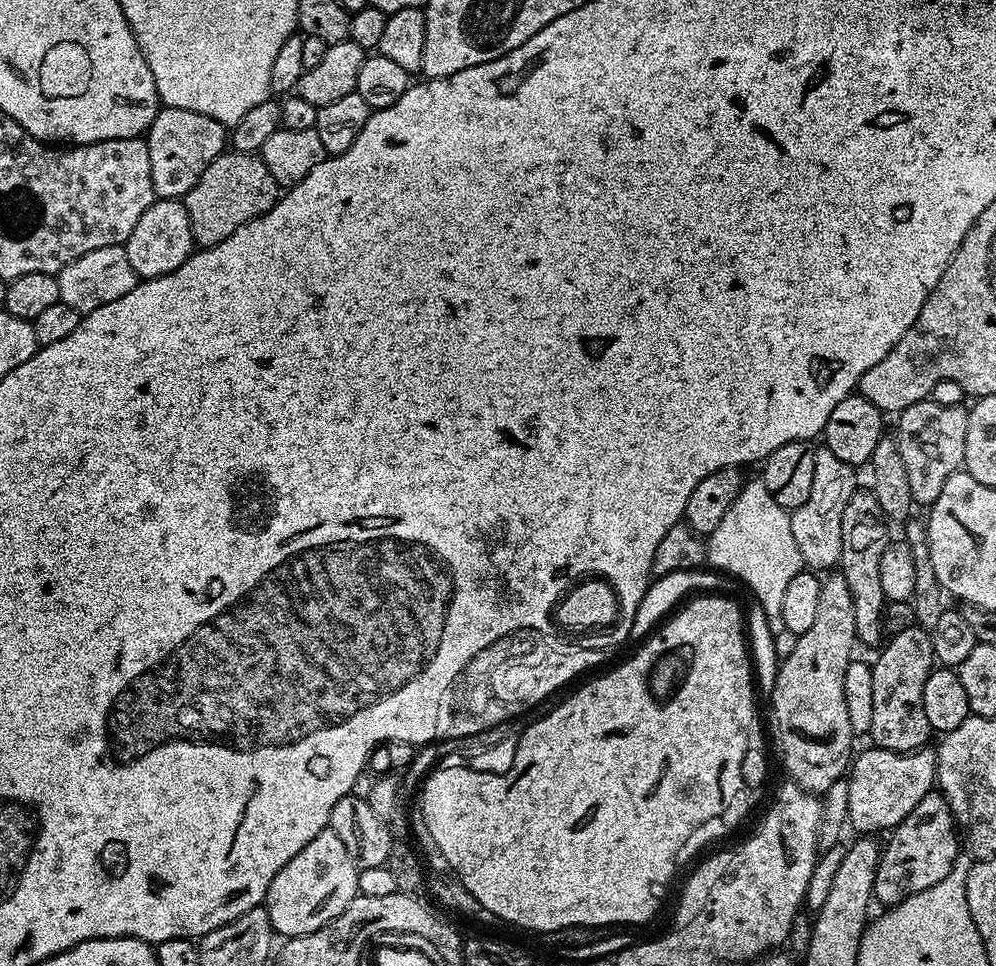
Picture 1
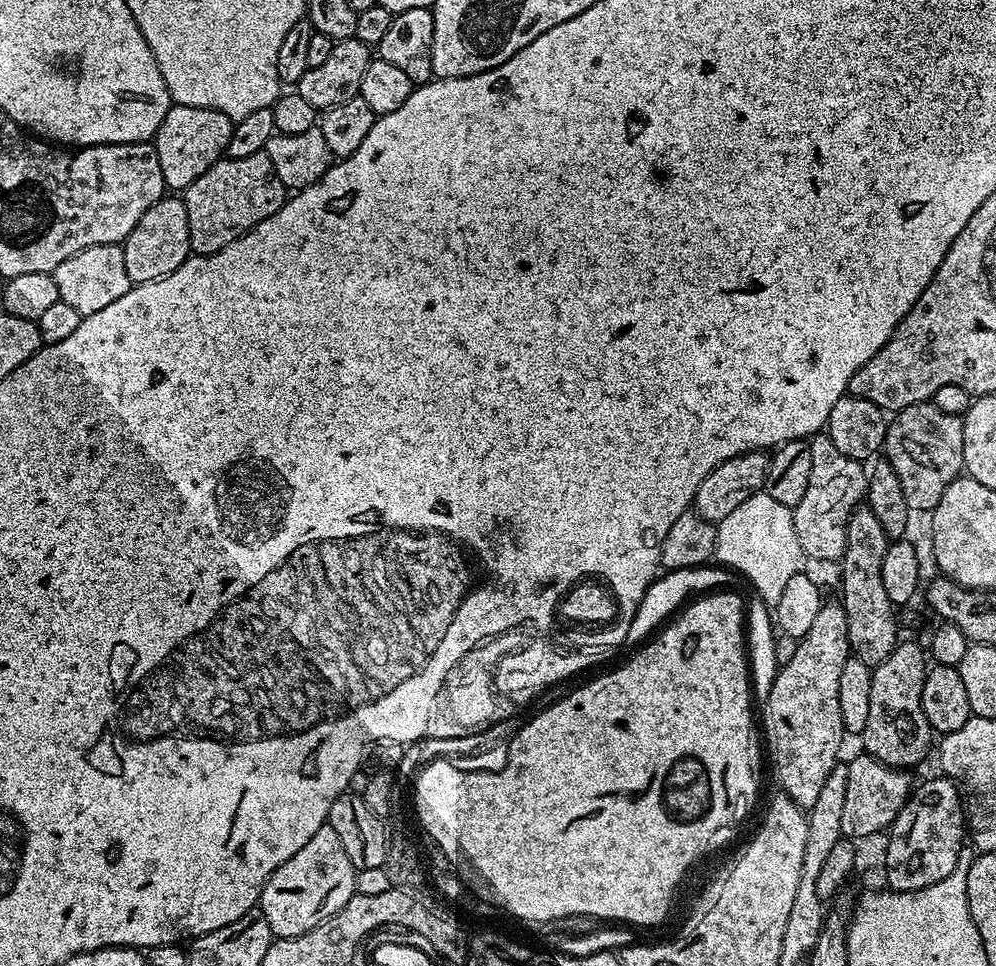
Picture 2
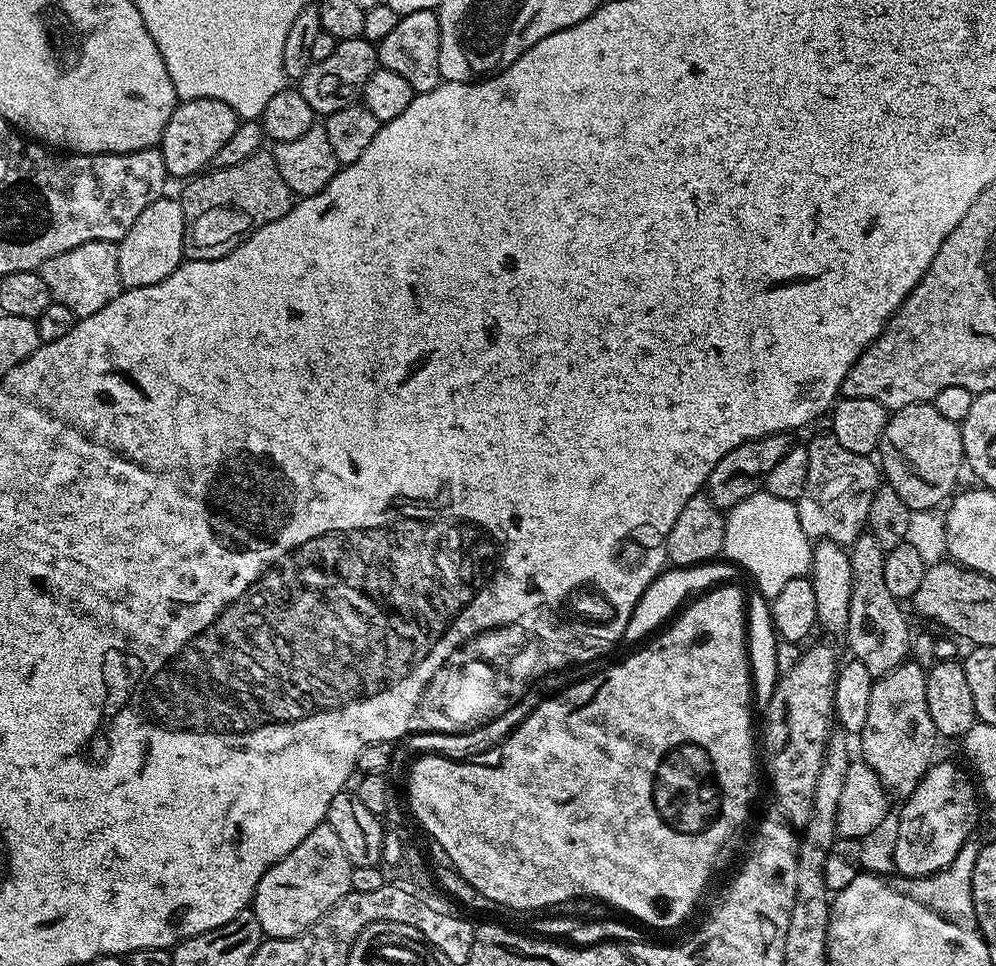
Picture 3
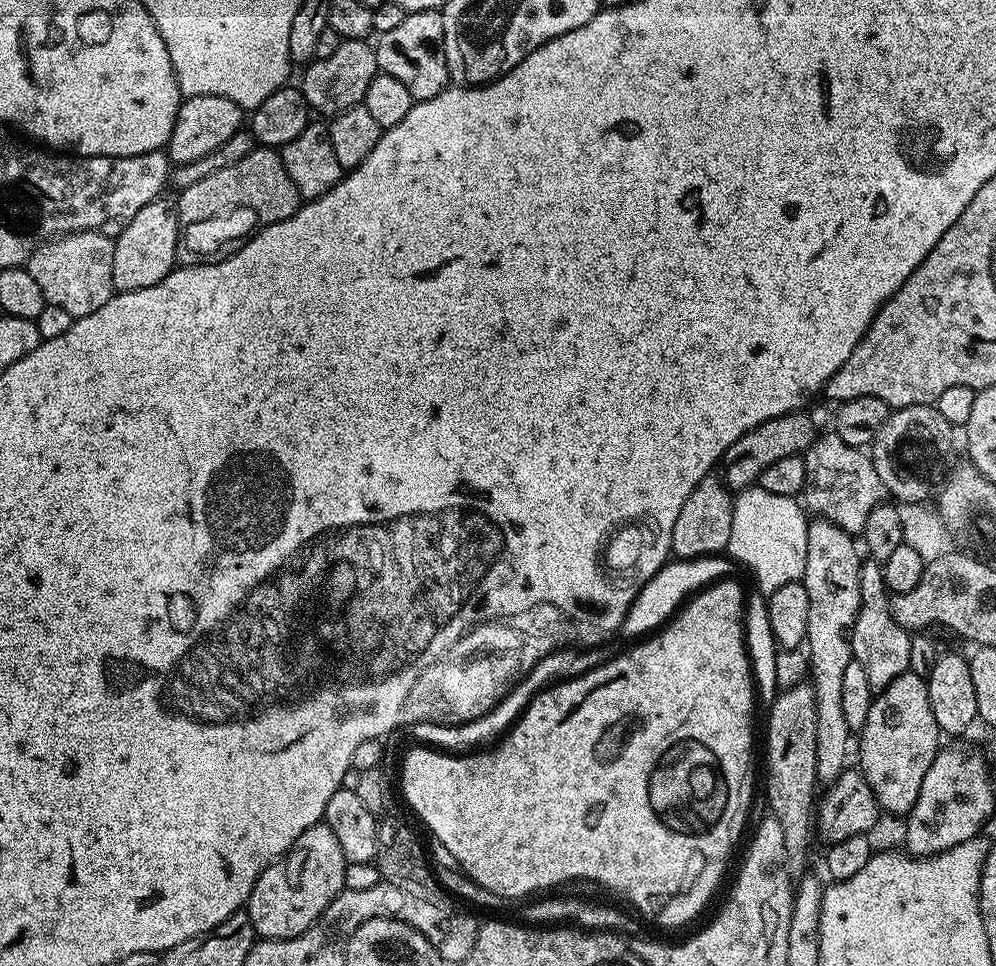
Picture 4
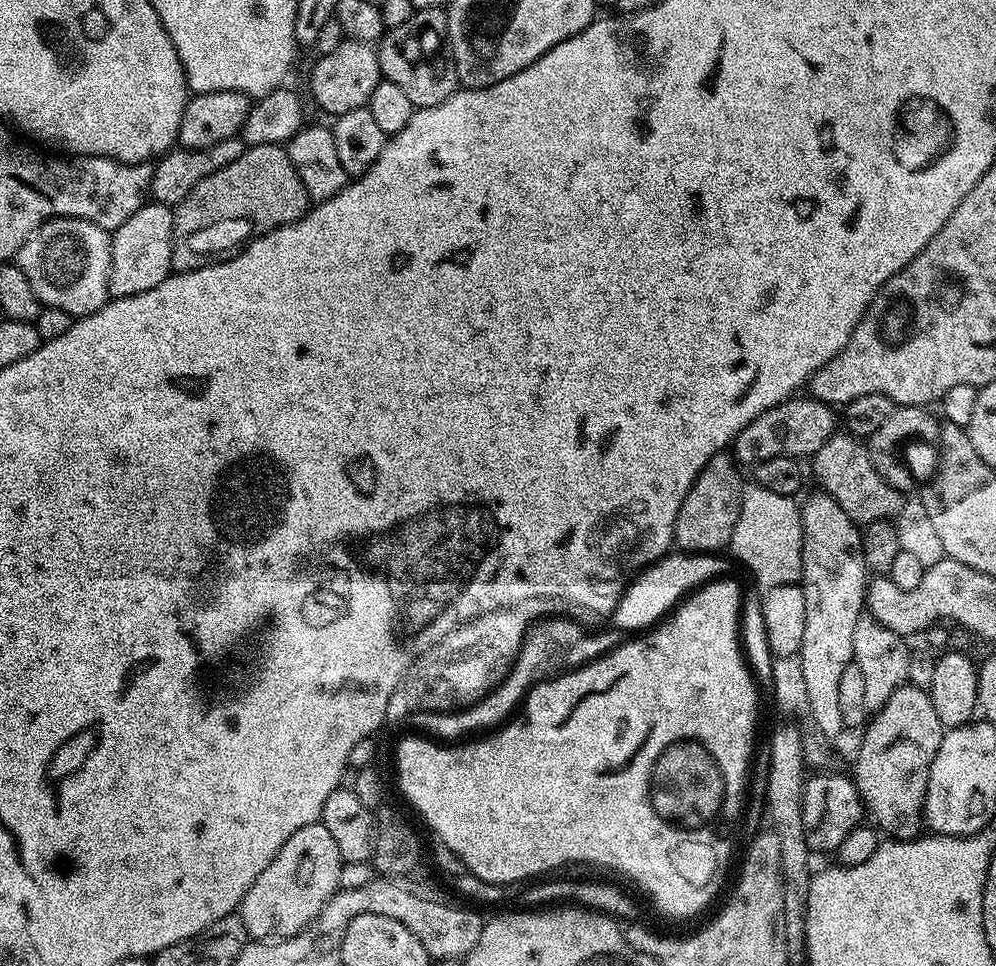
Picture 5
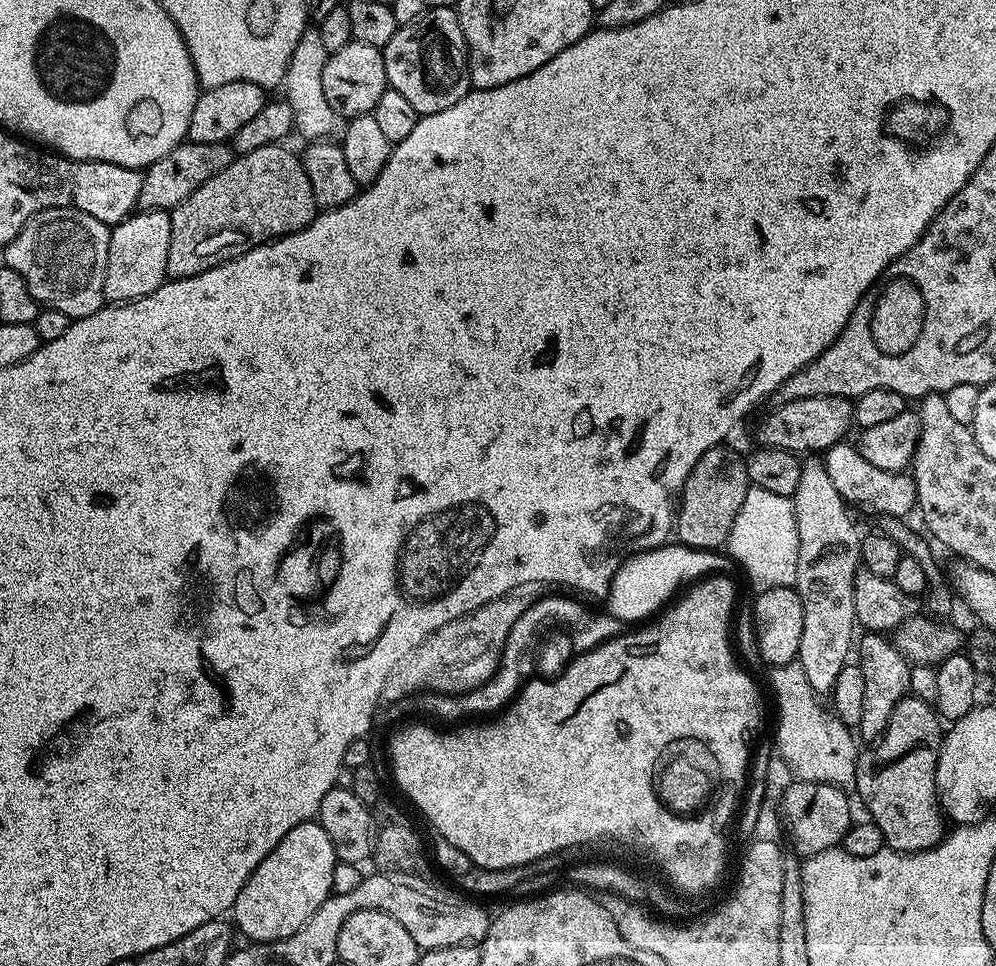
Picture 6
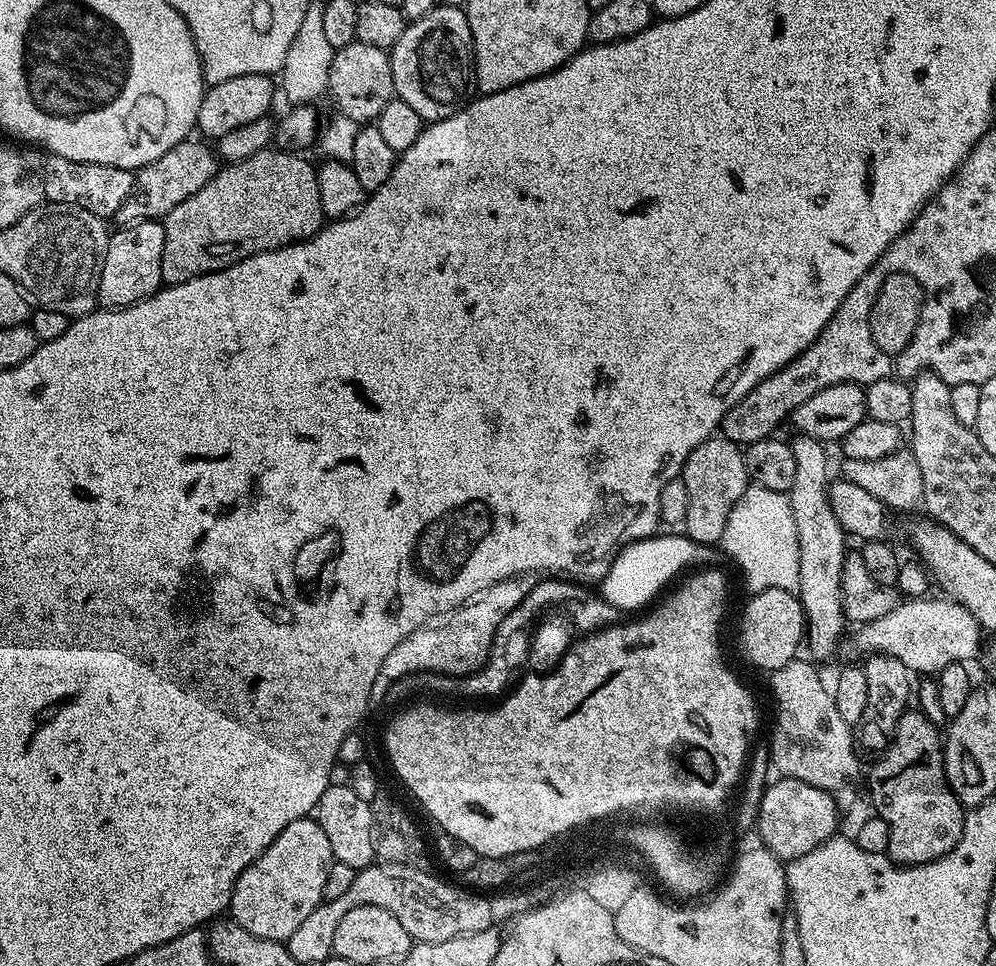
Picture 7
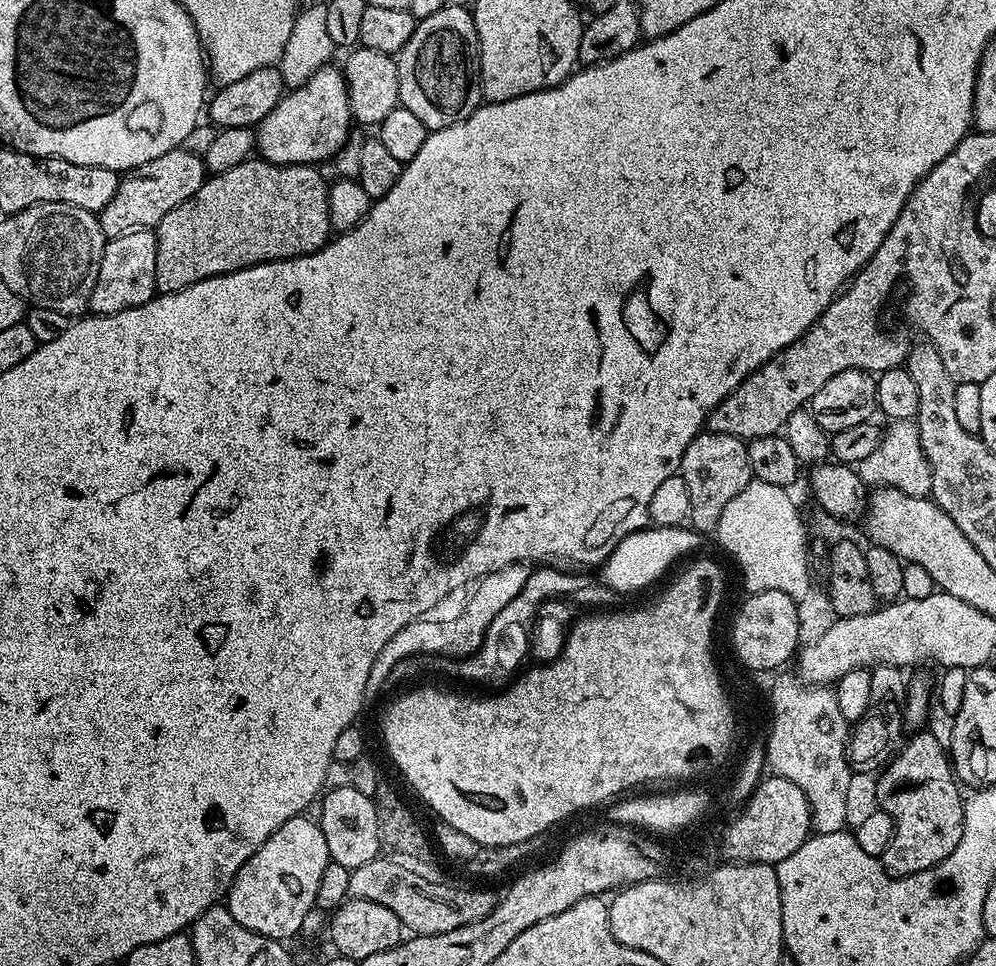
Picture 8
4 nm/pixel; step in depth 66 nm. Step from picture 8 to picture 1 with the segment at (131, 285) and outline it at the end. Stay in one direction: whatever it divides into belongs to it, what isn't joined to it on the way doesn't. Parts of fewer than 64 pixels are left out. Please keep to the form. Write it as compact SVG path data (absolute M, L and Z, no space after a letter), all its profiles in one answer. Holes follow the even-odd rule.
M157 198L148 207L146 214L138 218L134 231L124 244L126 258L130 258L130 266L134 266L137 277L151 278L170 274L182 266L194 251L194 241L190 230L190 214L186 210L183 199L162 200Z

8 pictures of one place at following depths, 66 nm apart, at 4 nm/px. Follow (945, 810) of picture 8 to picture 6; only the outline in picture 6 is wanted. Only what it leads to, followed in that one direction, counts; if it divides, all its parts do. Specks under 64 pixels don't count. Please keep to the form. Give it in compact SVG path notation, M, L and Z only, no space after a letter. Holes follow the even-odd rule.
M909 694L896 703L894 714L890 714L890 722L880 739L859 753L854 792L860 795L865 810L872 815L869 816L871 823L882 830L885 845L896 852L924 852L939 844L946 835L946 817L936 796L936 763L941 739L942 721L935 707Z

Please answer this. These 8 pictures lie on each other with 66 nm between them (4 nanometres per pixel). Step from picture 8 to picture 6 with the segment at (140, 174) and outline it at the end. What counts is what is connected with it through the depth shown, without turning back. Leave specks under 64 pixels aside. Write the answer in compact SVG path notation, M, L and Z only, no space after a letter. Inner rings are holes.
M228 142L179 144L177 148L170 150L170 154L158 158L158 162L143 169L144 181L142 182L139 207L144 210L177 208L179 204L186 202L186 198L190 198L190 194L194 194L194 190L198 190L198 186L202 186L202 182L206 182L206 178L214 178L214 174L226 170L226 166L230 166L233 158L232 145Z

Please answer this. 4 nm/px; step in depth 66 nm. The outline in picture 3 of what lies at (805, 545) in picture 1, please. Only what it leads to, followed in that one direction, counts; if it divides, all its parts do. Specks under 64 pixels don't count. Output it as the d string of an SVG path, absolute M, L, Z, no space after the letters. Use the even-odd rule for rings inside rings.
M831 434L816 436L806 444L810 458L810 474L806 474L806 490L795 501L798 522L813 542L828 541L851 546L865 531L870 502L882 486L882 473L875 459L846 450Z

